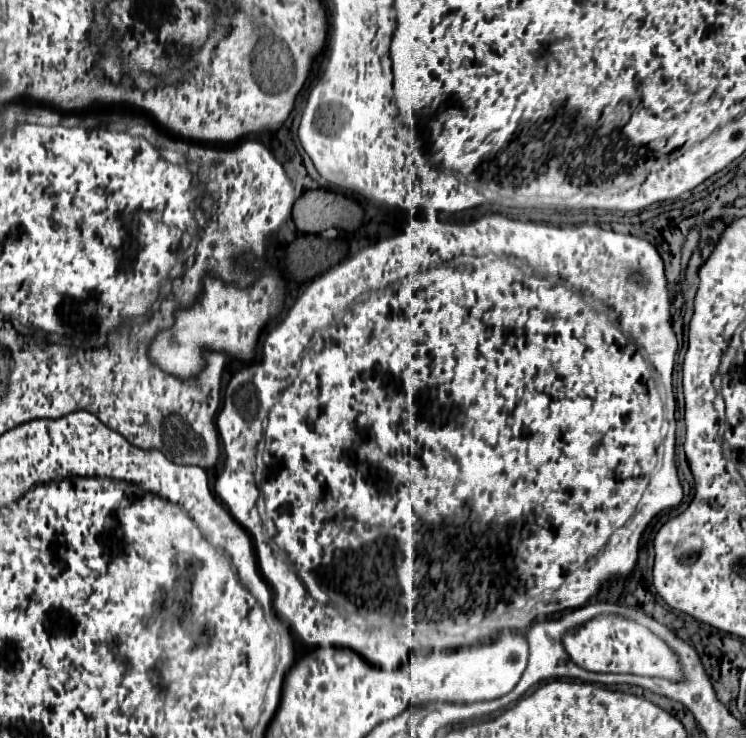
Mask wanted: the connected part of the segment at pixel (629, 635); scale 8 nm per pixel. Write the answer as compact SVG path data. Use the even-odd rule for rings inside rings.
M601 614L579 628L563 634L563 648L567 656L581 668L589 672L609 672L609 674L637 674L655 676L671 682L681 682L685 678L677 654L649 628L617 614Z

